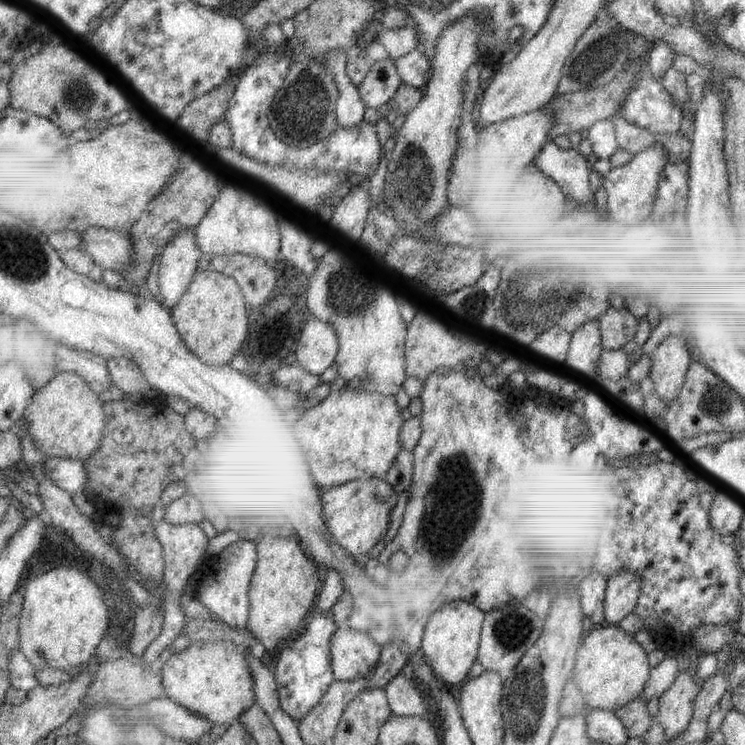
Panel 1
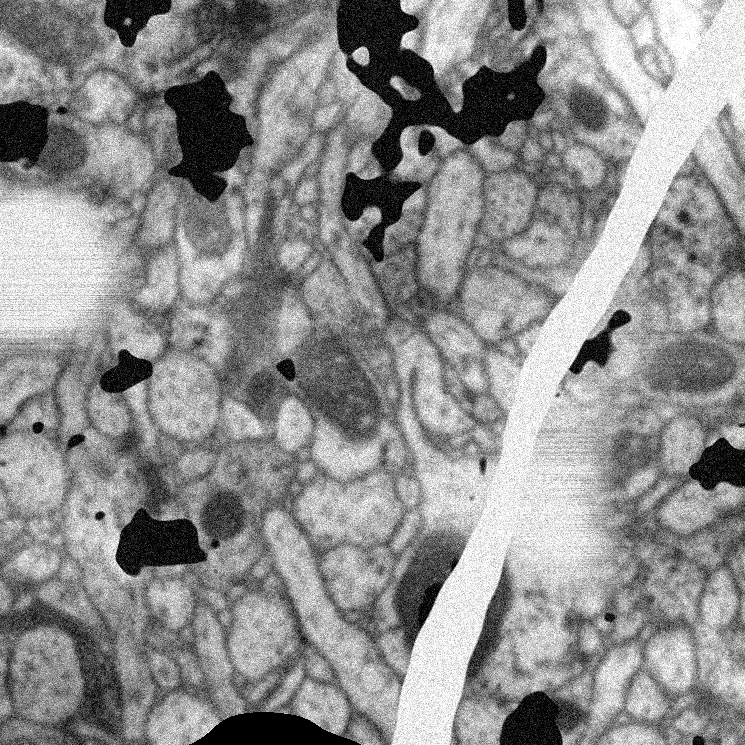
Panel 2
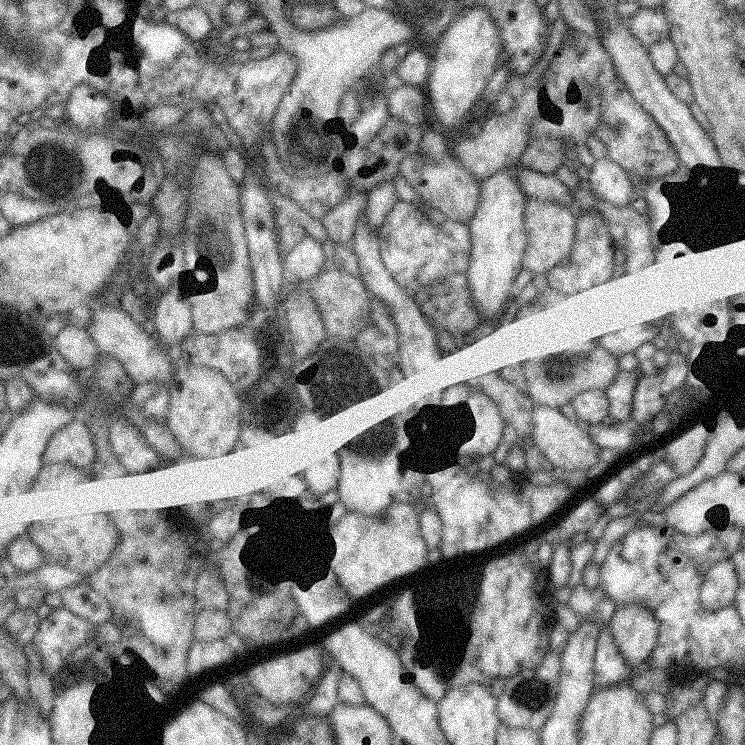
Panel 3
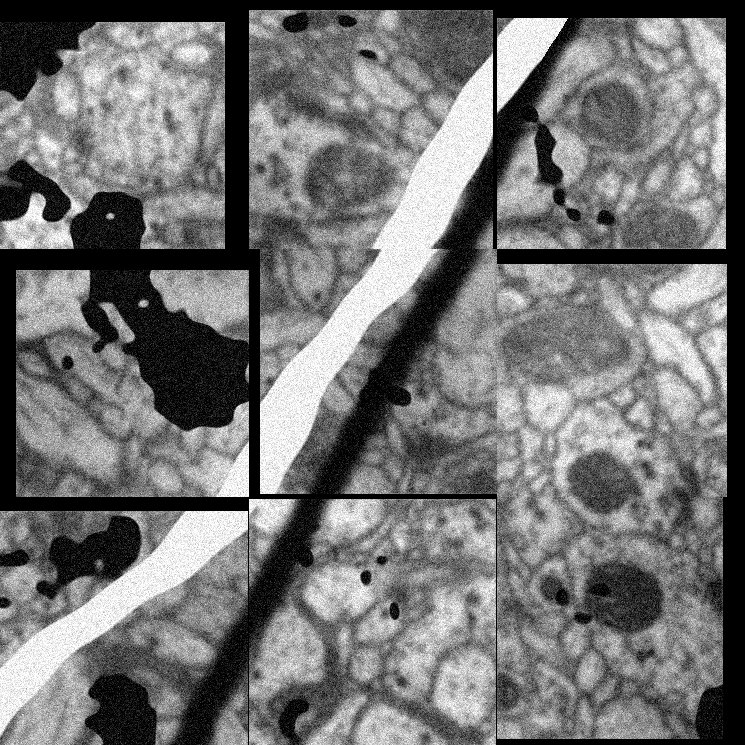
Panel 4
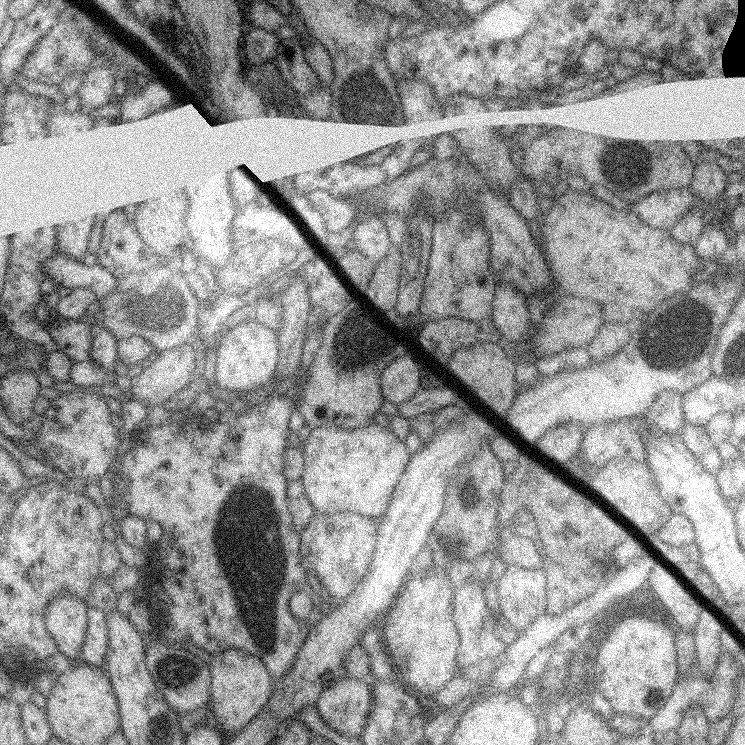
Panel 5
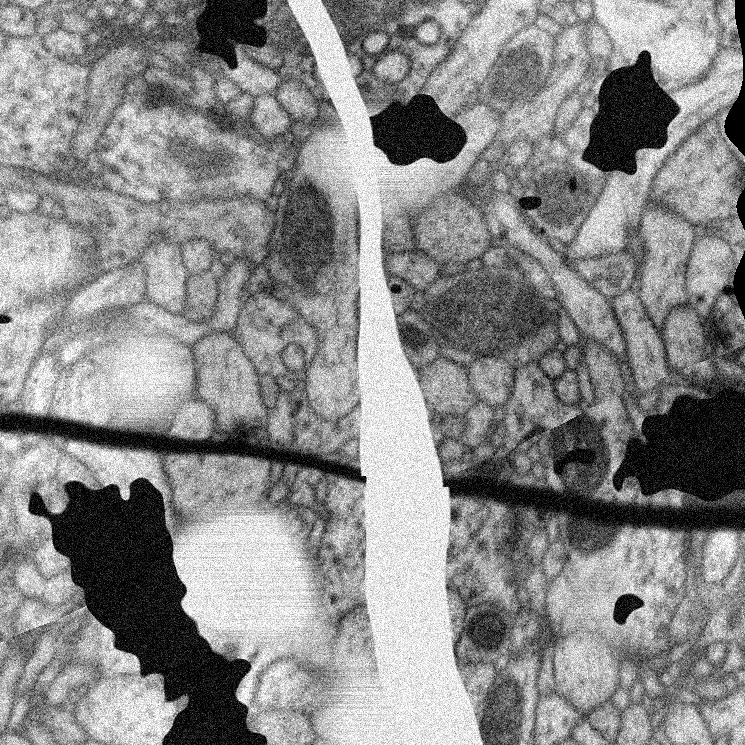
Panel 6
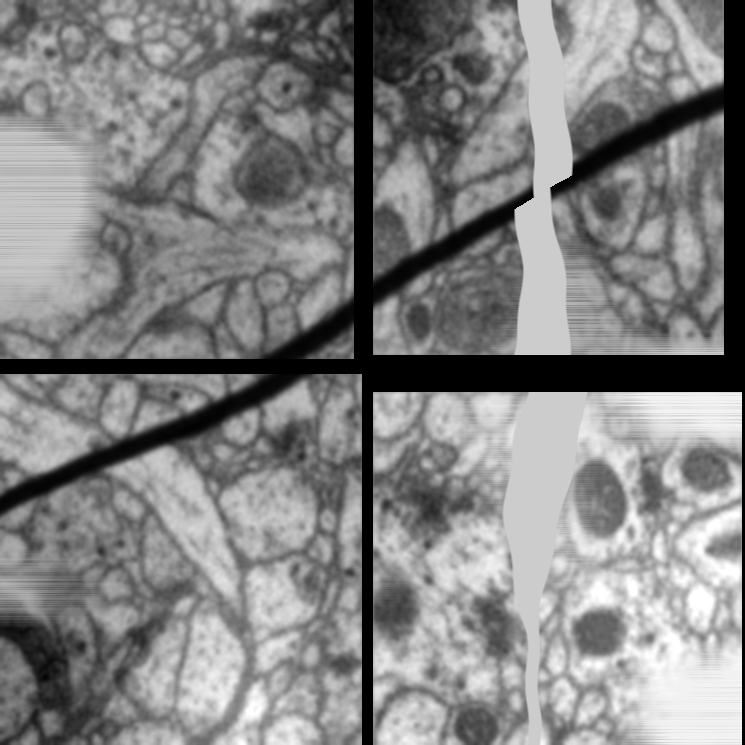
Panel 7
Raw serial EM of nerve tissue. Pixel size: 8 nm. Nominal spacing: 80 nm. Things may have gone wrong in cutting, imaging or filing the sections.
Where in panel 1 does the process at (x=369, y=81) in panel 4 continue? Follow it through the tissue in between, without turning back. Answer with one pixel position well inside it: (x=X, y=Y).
(x=398, y=42)

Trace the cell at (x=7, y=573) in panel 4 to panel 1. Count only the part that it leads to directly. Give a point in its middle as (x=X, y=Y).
(x=4, y=451)

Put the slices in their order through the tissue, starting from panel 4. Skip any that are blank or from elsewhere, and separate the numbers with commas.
4, 6, 7, 1, 5, 3, 2

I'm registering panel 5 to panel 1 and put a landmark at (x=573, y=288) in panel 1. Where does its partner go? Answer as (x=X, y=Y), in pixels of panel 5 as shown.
(x=121, y=305)

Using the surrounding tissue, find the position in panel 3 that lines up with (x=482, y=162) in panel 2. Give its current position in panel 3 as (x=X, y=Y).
(x=517, y=191)

